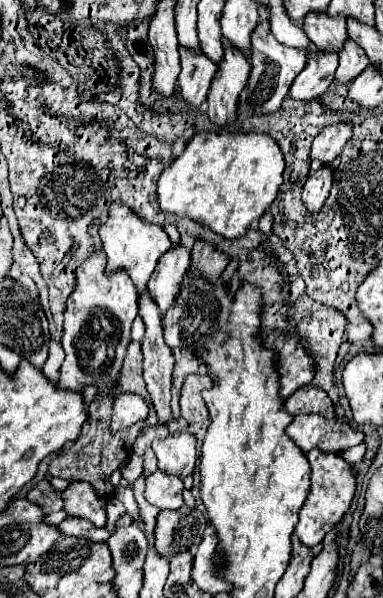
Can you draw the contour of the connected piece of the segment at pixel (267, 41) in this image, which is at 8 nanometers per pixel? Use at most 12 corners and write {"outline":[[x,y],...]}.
{"outline":[[269,22],[251,36],[247,102],[281,108],[303,70],[303,50],[279,44]]}

